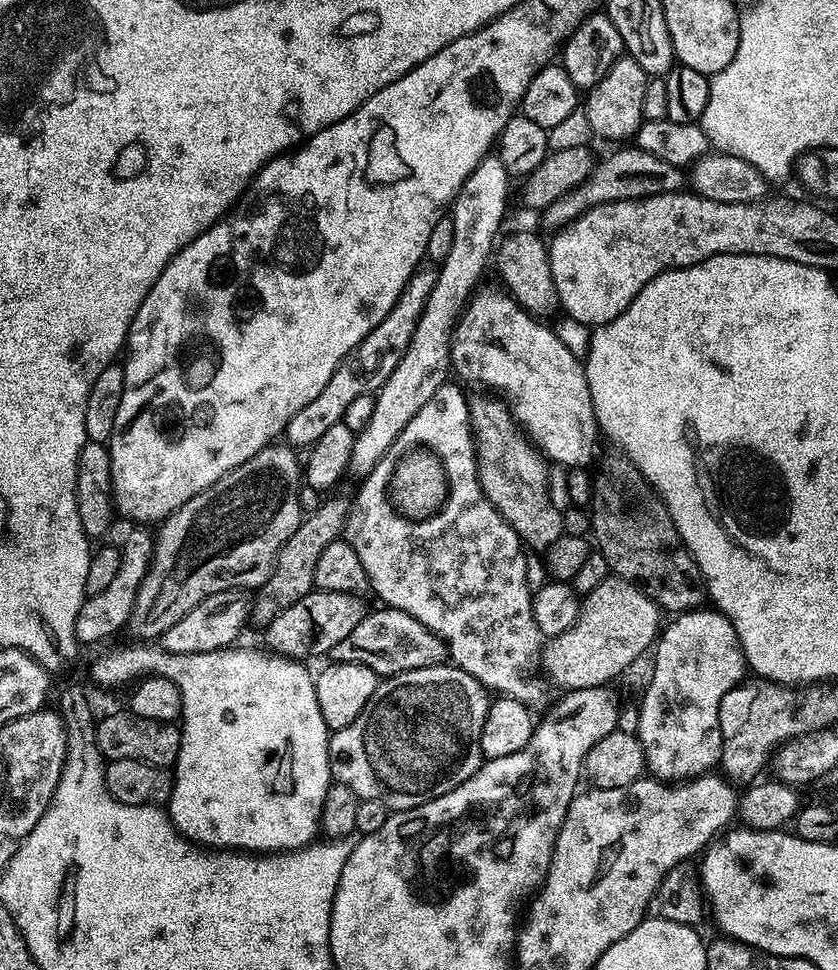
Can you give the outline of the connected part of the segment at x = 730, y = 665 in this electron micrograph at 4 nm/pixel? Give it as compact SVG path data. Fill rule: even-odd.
M704 611L679 613L673 619L676 621L659 633L654 645L656 669L652 672L652 681L649 682L648 689L644 692L644 701L638 709L638 735L647 771L661 782L688 782L695 777L711 773L719 765L720 748L725 738L724 731L720 729L722 698L745 679L746 661L734 626L723 612Z

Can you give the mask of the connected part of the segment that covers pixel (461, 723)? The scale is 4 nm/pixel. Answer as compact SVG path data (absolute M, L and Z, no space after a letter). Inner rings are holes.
M451 662L409 672L399 672L397 676L381 679L377 683L370 702L366 702L362 714L358 714L358 718L354 718L350 726L337 728L328 737L328 769L332 771L332 779L337 785L347 787L360 800L381 800L390 810L413 808L419 804L425 804L427 800L453 792L480 769L482 722L486 722L489 703L490 696L484 685L479 684L473 676L466 674L466 670L456 667ZM362 715L376 716L376 754L382 752L380 748L382 744L384 744L384 752L388 752L384 756L386 758L384 762L388 764L378 764L380 766L378 772L382 774L382 780L386 780L386 784L388 786L392 784L394 788L380 788L380 778L376 780L370 768L364 768L364 772L370 772L364 784L352 776L350 754L352 754L352 748L356 746L356 740L358 742L362 740L362 730L366 724L366 718L362 718ZM414 776L420 778L420 784L416 788L410 788L414 786Z

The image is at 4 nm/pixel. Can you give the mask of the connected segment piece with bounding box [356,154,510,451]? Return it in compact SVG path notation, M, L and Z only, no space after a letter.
M489 154L468 175L460 188L460 195L454 201L450 217L457 226L462 226L462 234L453 238L450 252L439 265L436 285L434 290L430 290L430 298L426 298L426 306L410 338L410 346L406 346L406 354L402 354L398 366L394 366L394 374L390 374L388 381L375 393L374 414L370 414L370 422L366 422L363 430L356 433L356 441L362 451L364 438L374 442L374 450L380 448L384 436L395 445L406 422L410 422L410 418L414 418L414 414L418 414L418 410L422 410L422 406L426 406L426 402L430 402L430 398L434 398L434 394L449 379L448 368L452 364L449 341L453 325L460 319L473 295L472 287L479 282L480 275L484 272L484 263L487 260L489 263L497 247L496 231L504 220L504 207L508 204L508 183L510 177L502 166L499 155Z

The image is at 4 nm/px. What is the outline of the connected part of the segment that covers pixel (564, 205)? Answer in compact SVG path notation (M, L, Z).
M620 146L604 161L593 167L592 173L579 186L562 194L552 203L552 230L572 223L590 208L619 200L643 200L646 196L661 196L667 192L681 191L680 172L671 159L663 160L635 146Z

